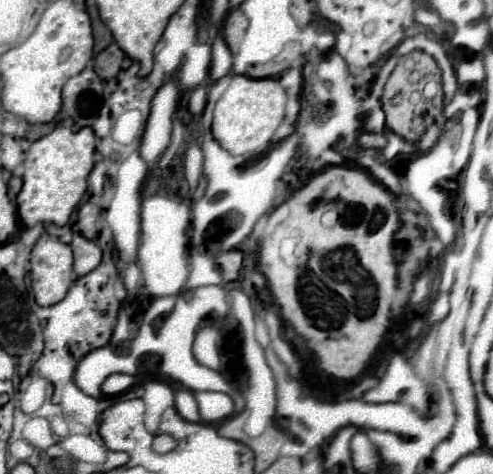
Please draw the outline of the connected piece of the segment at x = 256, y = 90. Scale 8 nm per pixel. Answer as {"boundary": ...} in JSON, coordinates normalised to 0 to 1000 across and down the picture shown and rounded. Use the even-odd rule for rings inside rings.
{"boundary":[[[481,156],[454,160],[436,175],[438,184],[456,194],[448,207],[446,198],[426,198],[426,213],[434,211],[436,217],[440,213],[432,232],[428,278],[432,291],[444,300],[444,308],[477,329],[525,325],[542,316],[554,278],[562,274],[562,266],[574,257],[578,245],[582,198],[574,181],[558,165],[513,169],[505,160]]]}

